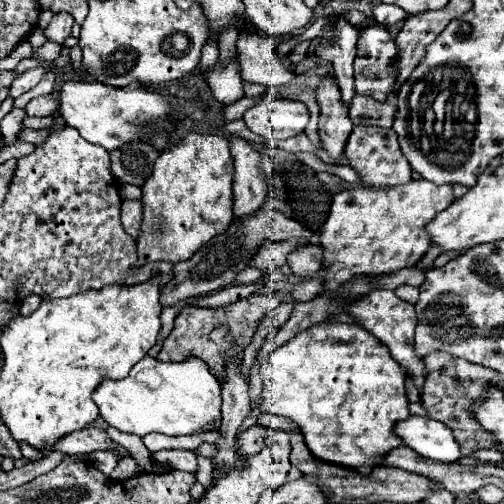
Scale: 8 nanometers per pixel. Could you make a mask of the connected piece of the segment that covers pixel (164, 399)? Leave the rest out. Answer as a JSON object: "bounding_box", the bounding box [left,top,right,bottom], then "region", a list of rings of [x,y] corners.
{"bounding_box":[92,356,220,436],"region":[[[144,356],[122,380],[102,380],[92,394],[100,416],[120,432],[146,436],[160,432],[166,436],[198,434],[206,424],[220,418],[220,382],[198,358],[184,362],[160,362]]]}

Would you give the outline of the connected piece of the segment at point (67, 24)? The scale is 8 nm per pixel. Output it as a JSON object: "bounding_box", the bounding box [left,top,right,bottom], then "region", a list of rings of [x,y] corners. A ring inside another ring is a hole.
{"bounding_box":[44,12,74,44],"region":[[[66,12],[54,14],[54,16],[52,16],[52,20],[50,20],[50,24],[48,24],[48,26],[46,26],[46,30],[44,30],[46,40],[62,44],[62,42],[70,36],[72,24],[74,24],[74,18],[72,18],[70,14],[66,14]]]}

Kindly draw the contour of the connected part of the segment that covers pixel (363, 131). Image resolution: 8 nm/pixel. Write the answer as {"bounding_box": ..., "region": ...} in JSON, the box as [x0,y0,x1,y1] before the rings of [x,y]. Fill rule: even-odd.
{"bounding_box":[344,126,412,188],"region":[[[354,126],[352,134],[346,142],[346,148],[344,148],[344,156],[348,158],[350,166],[360,176],[364,186],[390,188],[390,186],[406,184],[408,180],[412,180],[410,164],[404,158],[404,154],[400,152],[396,132],[392,128],[384,130],[384,128],[376,128],[376,126]]]}

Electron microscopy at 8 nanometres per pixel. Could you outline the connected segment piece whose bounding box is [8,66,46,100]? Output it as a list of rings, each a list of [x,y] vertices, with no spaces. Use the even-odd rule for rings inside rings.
[[[38,66],[38,68],[34,68],[34,70],[28,70],[28,72],[20,74],[20,76],[12,82],[12,86],[10,86],[10,94],[8,94],[8,96],[16,100],[20,94],[32,90],[44,76],[46,76],[46,68],[44,68],[44,66]]]

